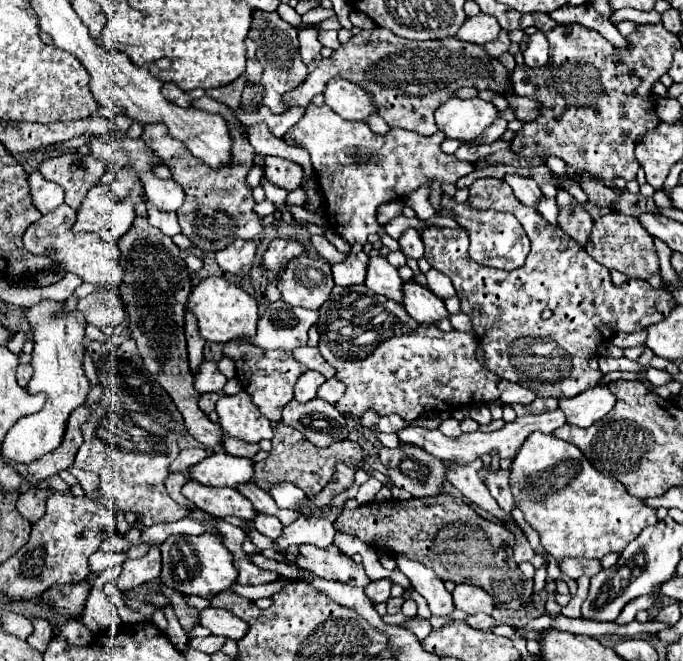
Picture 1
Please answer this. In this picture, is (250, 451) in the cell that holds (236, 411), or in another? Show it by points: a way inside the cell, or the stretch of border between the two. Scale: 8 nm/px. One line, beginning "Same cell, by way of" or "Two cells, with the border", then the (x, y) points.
Two cells, with the border (225, 436), (233, 437), (235, 438), (235, 440), (246, 441), (246, 443), (258, 444)

